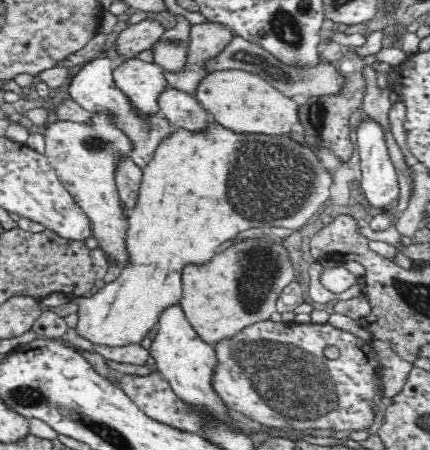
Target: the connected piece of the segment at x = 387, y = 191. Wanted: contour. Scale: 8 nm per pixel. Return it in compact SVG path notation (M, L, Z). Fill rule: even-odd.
M373 117L360 119L355 129L357 135L356 145L358 145L359 167L361 175L361 191L370 203L370 207L378 209L389 209L392 202L398 198L398 174L395 165L391 160L388 146L385 140L385 127Z

